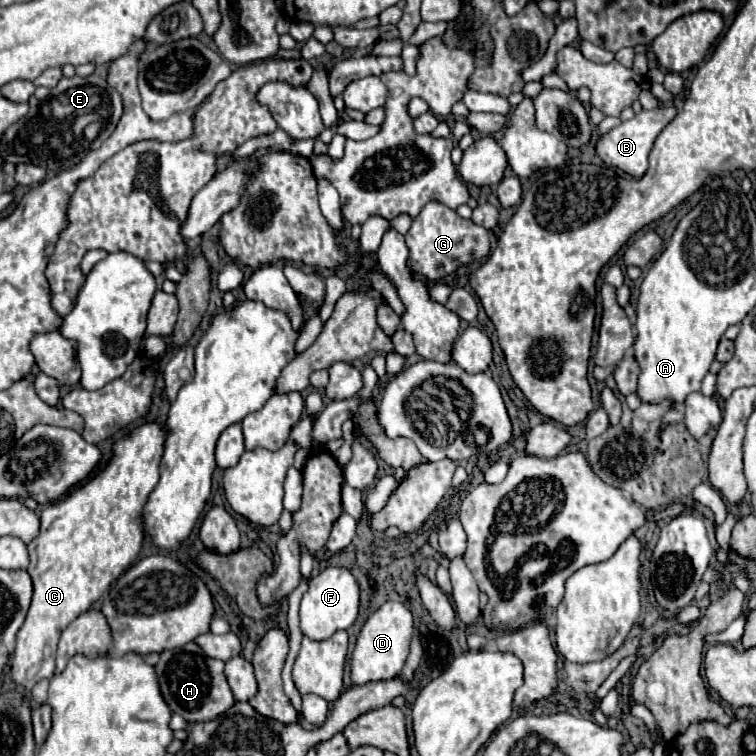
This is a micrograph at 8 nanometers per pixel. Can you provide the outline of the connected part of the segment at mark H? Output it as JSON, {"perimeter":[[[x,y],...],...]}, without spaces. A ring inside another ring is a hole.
{"perimeter":[[[194,642],[160,652],[160,660],[154,668],[162,698],[166,700],[170,712],[180,714],[190,724],[214,720],[234,704],[234,694],[224,676],[224,662],[206,656]]]}

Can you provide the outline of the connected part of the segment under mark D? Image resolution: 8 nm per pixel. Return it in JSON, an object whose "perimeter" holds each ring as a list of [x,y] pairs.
{"perimeter":[[[384,602],[360,628],[360,634],[356,638],[356,646],[352,652],[350,662],[350,678],[354,686],[362,686],[366,682],[374,680],[392,680],[402,670],[414,632],[414,622],[410,610],[402,602]]]}

